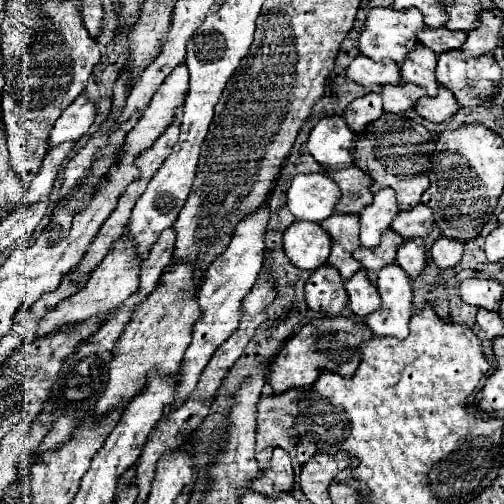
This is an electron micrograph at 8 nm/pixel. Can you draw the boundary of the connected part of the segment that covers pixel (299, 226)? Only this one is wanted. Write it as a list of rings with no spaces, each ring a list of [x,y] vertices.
[[[296,221],[284,233],[284,251],[300,269],[314,271],[322,267],[328,259],[330,247],[332,237],[312,221]]]

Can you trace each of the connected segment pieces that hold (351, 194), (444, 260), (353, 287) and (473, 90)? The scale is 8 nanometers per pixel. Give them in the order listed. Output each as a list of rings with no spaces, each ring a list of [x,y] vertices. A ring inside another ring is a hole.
[[[348,167],[342,171],[328,171],[328,175],[338,183],[342,191],[342,199],[336,205],[338,213],[352,213],[358,215],[372,203],[372,177],[358,167]]]
[[[440,237],[434,245],[432,245],[432,261],[440,267],[440,269],[450,269],[454,265],[460,263],[462,259],[462,251],[464,245],[460,241],[448,241],[446,237]]]
[[[360,269],[352,279],[346,281],[346,291],[350,297],[350,309],[358,317],[366,317],[380,307],[378,289],[368,281],[364,269]]]
[[[450,51],[438,55],[438,65],[436,65],[436,77],[440,85],[450,89],[458,103],[462,107],[476,107],[482,105],[484,101],[492,99],[498,91],[498,83],[502,79],[500,67],[494,59],[494,55],[482,55],[482,57],[466,57],[462,51]]]

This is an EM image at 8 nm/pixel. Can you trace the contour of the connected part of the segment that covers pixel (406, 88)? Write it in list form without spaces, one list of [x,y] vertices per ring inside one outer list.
[[[404,83],[404,85],[386,85],[382,87],[382,99],[384,99],[384,111],[388,113],[402,113],[402,111],[410,111],[414,109],[416,101],[420,97],[424,97],[424,89],[412,85],[412,83]]]

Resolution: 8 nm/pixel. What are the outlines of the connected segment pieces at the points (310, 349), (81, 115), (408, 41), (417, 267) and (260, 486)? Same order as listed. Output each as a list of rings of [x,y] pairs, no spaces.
[[[322,317],[304,325],[300,333],[290,337],[284,343],[284,349],[278,353],[276,361],[270,365],[268,383],[274,393],[284,393],[294,387],[308,387],[320,377],[322,371],[334,371],[342,377],[352,377],[362,361],[362,353],[358,351],[368,339],[372,339],[372,329],[348,317]]]
[[[82,93],[76,97],[76,101],[58,117],[52,133],[50,133],[50,145],[58,145],[64,141],[80,139],[88,127],[92,125],[96,117],[96,105]]]
[[[376,7],[372,9],[372,15],[368,15],[366,27],[360,35],[360,53],[374,59],[374,61],[382,61],[382,59],[392,59],[396,63],[402,63],[406,59],[406,55],[418,45],[418,37],[416,33],[422,31],[424,19],[420,15],[418,9],[410,9],[410,11],[396,11],[392,7]]]
[[[416,239],[416,241],[404,241],[404,245],[398,249],[398,257],[396,263],[406,271],[406,275],[410,279],[418,277],[424,267],[426,267],[426,251],[424,251],[424,241]]]
[[[276,449],[272,455],[272,467],[262,471],[252,481],[252,491],[264,497],[278,497],[282,493],[290,493],[294,489],[294,469],[290,455],[284,449]]]

